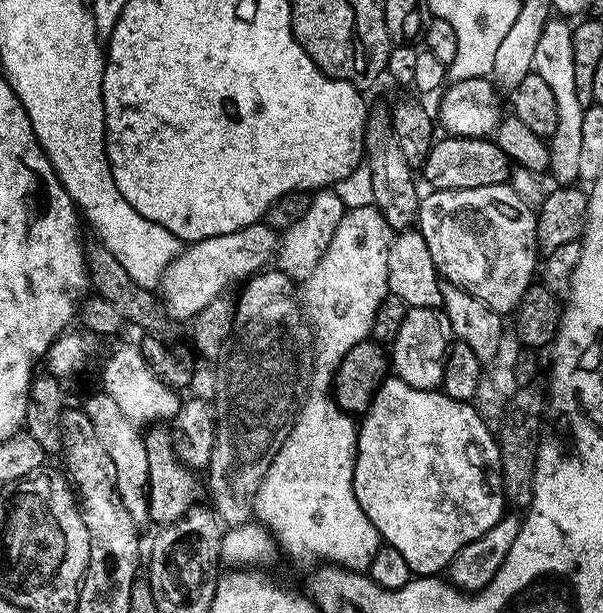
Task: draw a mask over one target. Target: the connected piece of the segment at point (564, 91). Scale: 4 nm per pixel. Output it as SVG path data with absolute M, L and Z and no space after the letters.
M551 16L540 32L540 41L536 44L533 73L548 83L552 97L556 100L556 132L548 140L550 147L550 169L555 183L574 184L579 181L580 172L580 127L584 121L584 108L576 96L576 64L572 64L571 23L562 16Z

